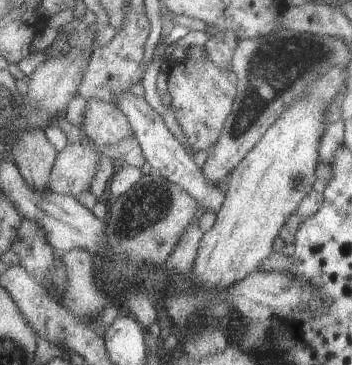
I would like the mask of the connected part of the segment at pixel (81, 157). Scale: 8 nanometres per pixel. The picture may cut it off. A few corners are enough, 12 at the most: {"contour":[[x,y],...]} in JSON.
{"contour":[[82,143],[58,152],[48,188],[89,190],[102,152]]}

